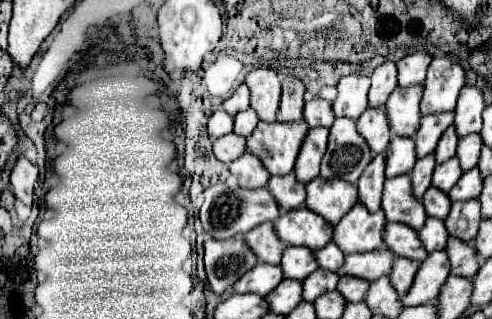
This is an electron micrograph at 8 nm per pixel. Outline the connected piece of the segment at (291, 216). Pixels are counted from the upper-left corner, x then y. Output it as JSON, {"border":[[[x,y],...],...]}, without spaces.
{"border":[[[309,208],[283,212],[273,222],[273,226],[277,238],[291,246],[307,246],[315,250],[331,242],[331,224],[327,224],[327,220],[323,220]]]}

